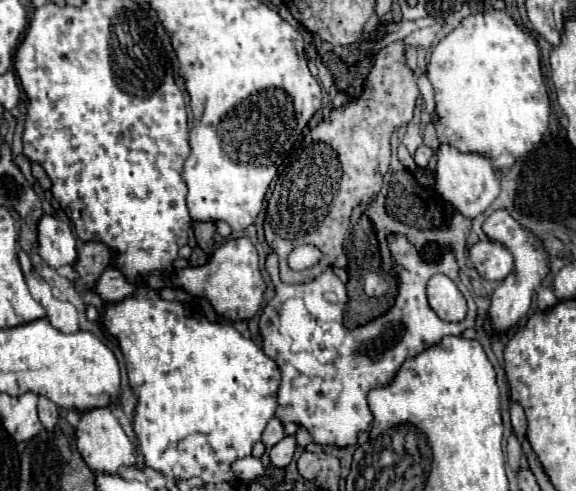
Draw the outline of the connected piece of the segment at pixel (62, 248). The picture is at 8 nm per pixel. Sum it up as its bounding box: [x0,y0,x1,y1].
[37,215,77,269]

